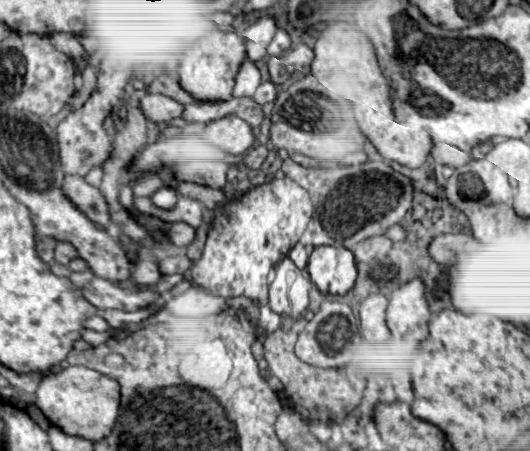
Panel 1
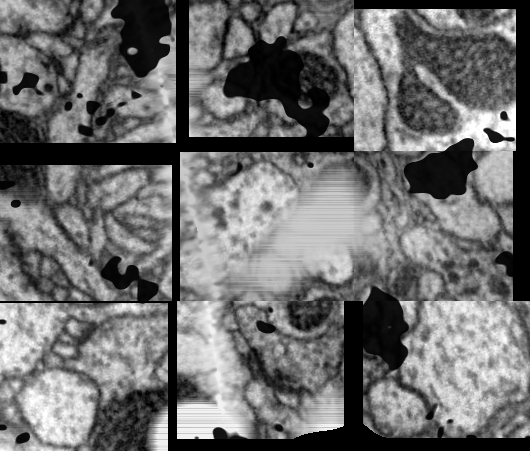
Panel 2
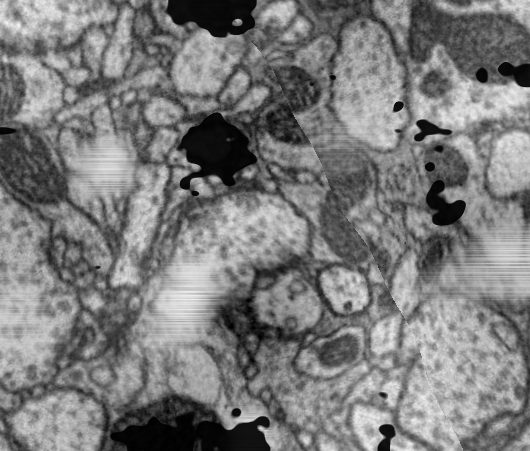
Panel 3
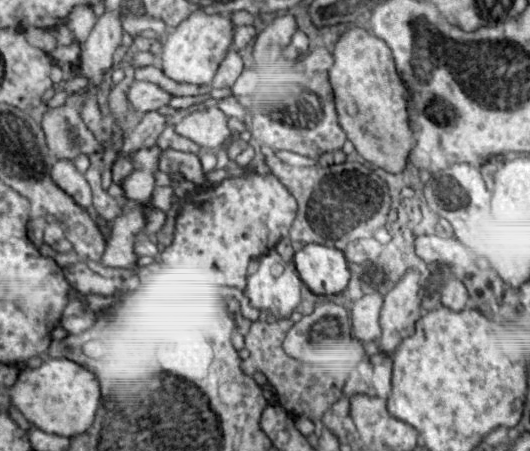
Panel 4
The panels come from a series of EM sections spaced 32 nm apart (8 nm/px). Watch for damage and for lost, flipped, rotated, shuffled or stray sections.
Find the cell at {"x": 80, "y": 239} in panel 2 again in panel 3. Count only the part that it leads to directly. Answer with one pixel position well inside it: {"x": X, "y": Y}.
{"x": 79, "y": 191}

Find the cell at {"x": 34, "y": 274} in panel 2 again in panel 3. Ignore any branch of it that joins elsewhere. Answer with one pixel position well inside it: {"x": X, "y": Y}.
{"x": 58, "y": 252}

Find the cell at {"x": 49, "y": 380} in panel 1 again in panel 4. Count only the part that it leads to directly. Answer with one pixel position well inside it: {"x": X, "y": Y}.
{"x": 61, "y": 397}

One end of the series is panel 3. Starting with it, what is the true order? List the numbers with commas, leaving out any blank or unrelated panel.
3, 4, 1, 2

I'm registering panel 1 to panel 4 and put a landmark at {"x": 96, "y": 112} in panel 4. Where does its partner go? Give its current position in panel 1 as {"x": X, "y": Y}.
{"x": 114, "y": 120}

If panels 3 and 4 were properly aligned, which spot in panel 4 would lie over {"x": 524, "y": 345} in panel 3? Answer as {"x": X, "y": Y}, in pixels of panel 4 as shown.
{"x": 526, "y": 358}

